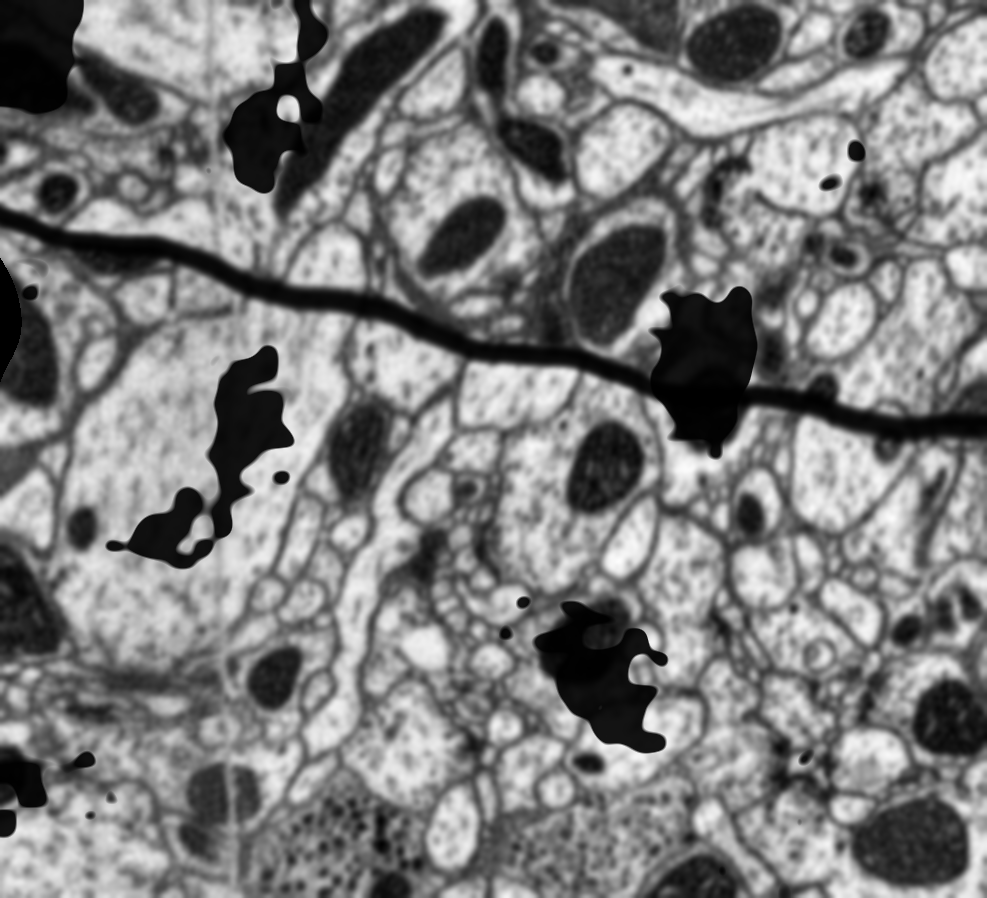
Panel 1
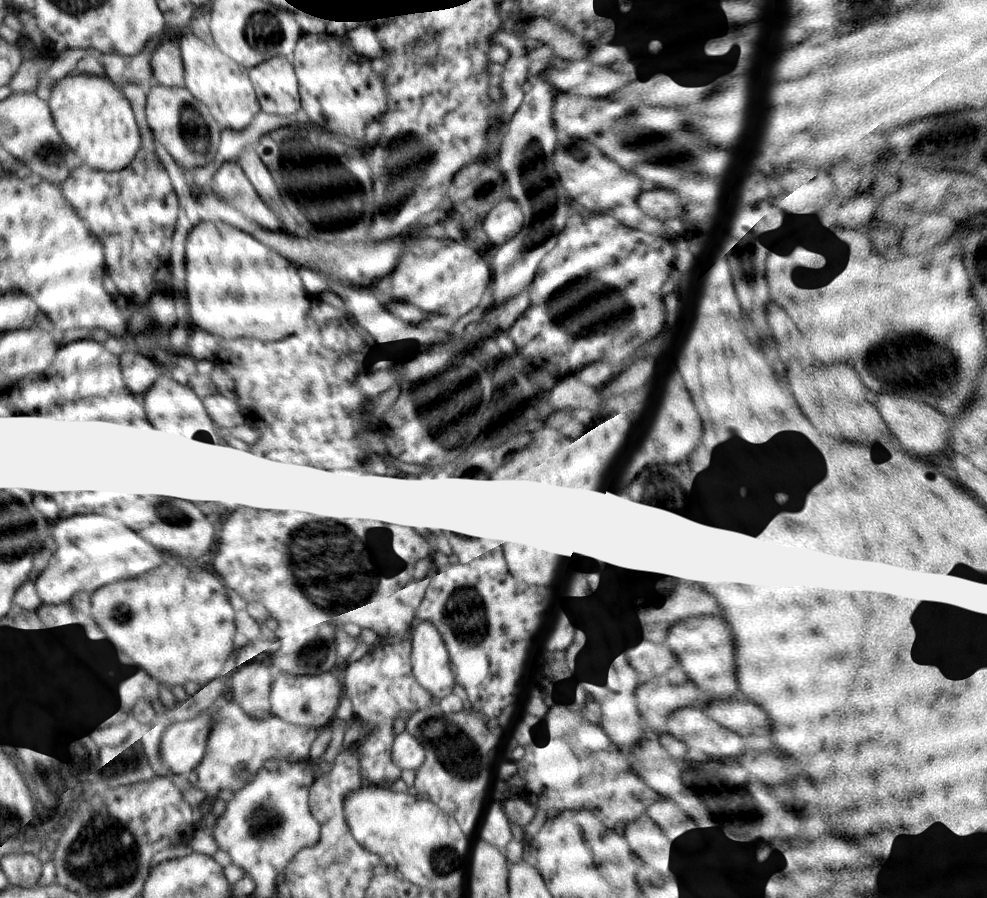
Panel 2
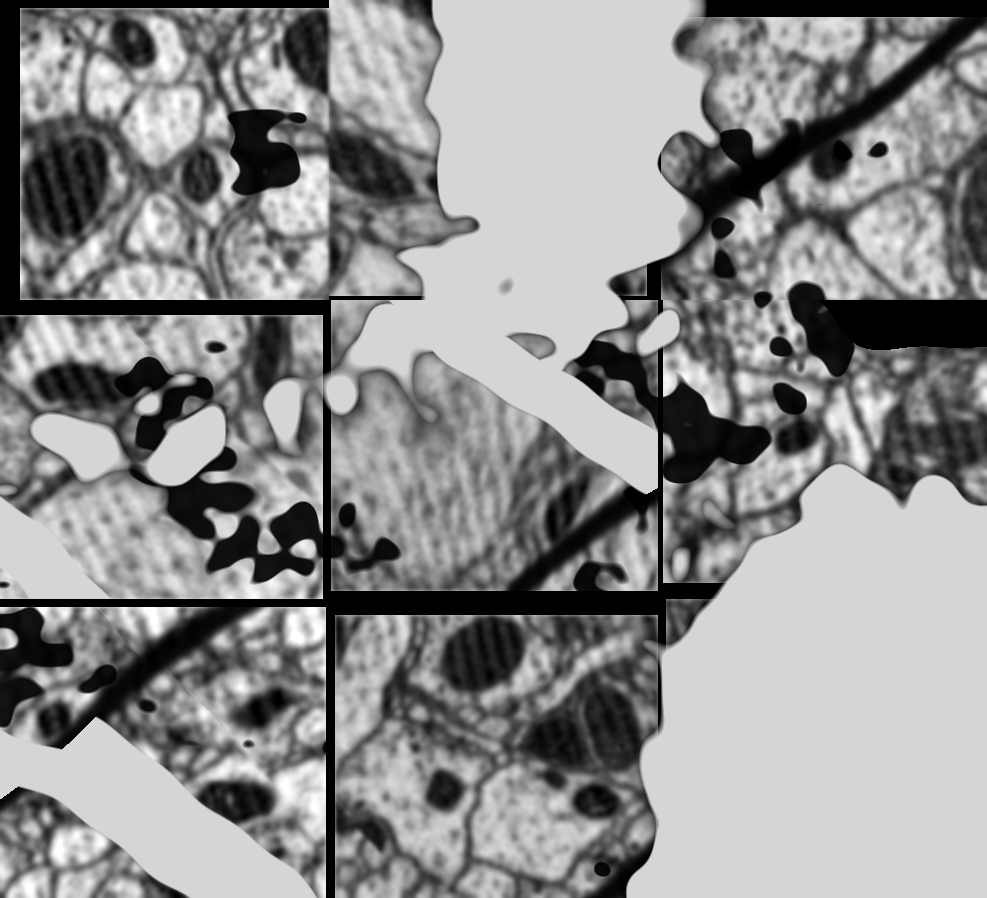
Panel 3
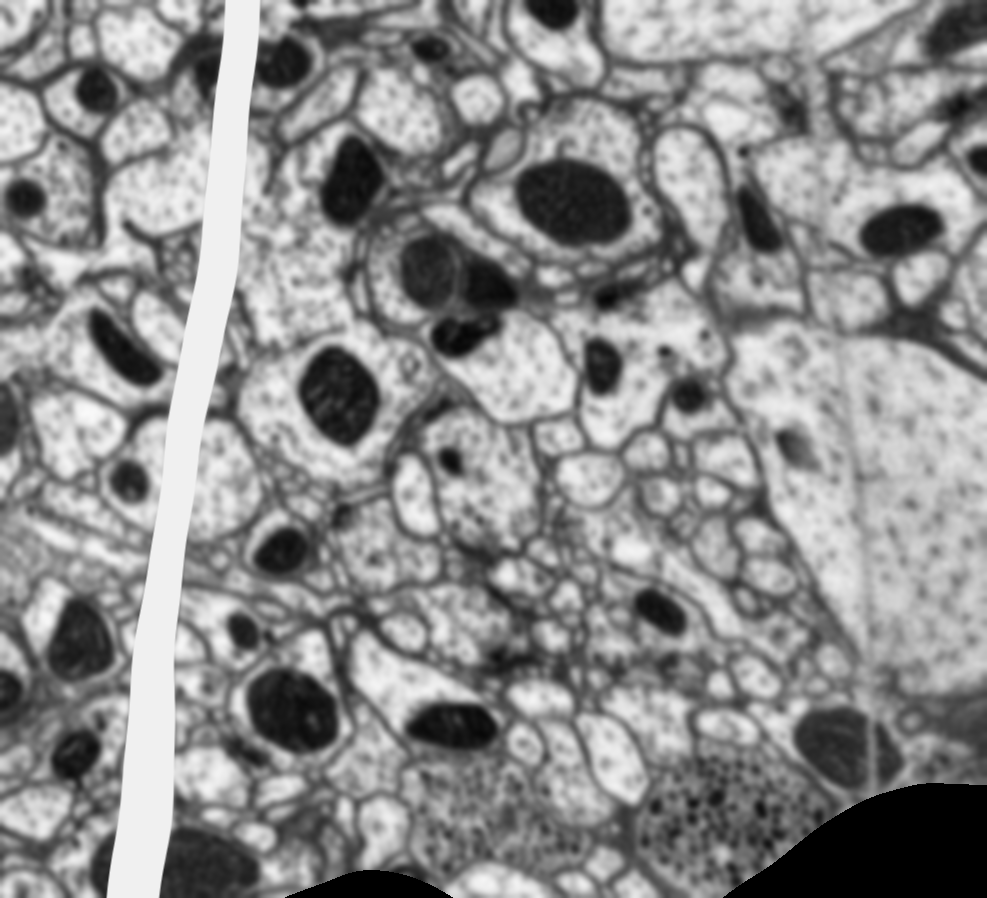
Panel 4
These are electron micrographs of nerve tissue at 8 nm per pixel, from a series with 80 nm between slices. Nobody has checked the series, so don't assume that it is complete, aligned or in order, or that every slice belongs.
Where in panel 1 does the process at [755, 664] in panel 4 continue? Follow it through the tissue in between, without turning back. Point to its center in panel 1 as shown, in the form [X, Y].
[319, 687]

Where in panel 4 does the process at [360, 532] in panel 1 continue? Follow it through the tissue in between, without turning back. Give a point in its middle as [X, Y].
[713, 495]

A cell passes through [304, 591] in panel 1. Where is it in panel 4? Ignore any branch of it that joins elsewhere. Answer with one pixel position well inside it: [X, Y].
[763, 572]

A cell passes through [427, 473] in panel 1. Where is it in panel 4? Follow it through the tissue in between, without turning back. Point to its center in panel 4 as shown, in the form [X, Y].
[590, 479]

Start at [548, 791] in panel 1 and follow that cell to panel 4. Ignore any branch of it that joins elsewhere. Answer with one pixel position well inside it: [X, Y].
[524, 743]

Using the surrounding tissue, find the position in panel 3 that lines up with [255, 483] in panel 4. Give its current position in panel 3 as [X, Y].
[775, 285]

